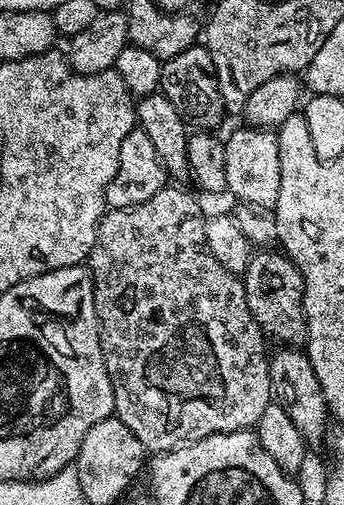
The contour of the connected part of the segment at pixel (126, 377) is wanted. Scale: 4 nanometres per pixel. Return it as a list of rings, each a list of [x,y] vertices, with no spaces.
[[[168,186],[162,188],[157,194],[153,194],[153,198],[149,198],[149,202],[141,202],[132,208],[113,208],[103,213],[103,221],[99,224],[99,233],[95,239],[95,245],[91,247],[91,254],[89,257],[89,267],[91,270],[91,281],[95,287],[95,309],[97,310],[97,318],[99,319],[99,341],[101,342],[101,350],[105,358],[105,370],[111,379],[113,386],[113,398],[115,399],[114,415],[118,416],[121,422],[125,422],[125,426],[129,426],[129,430],[133,430],[133,434],[143,443],[144,449],[148,453],[158,454],[160,452],[172,452],[175,448],[180,448],[186,444],[192,444],[198,440],[209,438],[218,432],[241,432],[244,430],[251,430],[258,425],[261,414],[265,414],[265,406],[272,403],[273,400],[273,385],[269,378],[269,366],[267,361],[269,359],[269,348],[266,348],[265,337],[263,331],[259,328],[259,323],[253,318],[253,314],[249,310],[249,302],[245,298],[245,290],[243,289],[243,281],[238,275],[229,270],[225,270],[225,266],[221,266],[221,262],[217,262],[217,258],[213,258],[213,254],[207,249],[205,242],[205,226],[207,220],[203,216],[203,208],[186,192],[183,188],[174,188]]]

